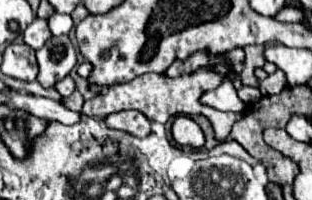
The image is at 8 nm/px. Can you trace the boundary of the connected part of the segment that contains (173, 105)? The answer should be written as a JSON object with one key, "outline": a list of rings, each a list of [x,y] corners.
{"outline":[[[200,69],[190,75],[180,75],[176,79],[158,75],[158,73],[144,73],[138,75],[134,81],[112,85],[106,89],[106,93],[100,93],[94,99],[84,101],[82,113],[88,117],[106,117],[114,111],[122,109],[136,109],[142,111],[152,123],[166,123],[170,117],[176,115],[206,115],[214,127],[214,135],[218,141],[224,141],[232,129],[232,125],[242,118],[242,114],[234,112],[221,112],[200,103],[200,95],[208,89],[214,89],[222,83],[222,77],[218,73],[212,73],[210,69]]]}

